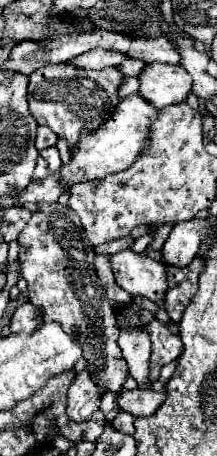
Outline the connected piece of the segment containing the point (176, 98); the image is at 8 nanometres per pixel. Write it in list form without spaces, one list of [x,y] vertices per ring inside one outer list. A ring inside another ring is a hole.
[[[147,64],[137,74],[137,80],[137,92],[149,100],[149,104],[157,106],[157,110],[187,100],[191,90],[191,76],[185,74],[181,66],[171,64]]]

